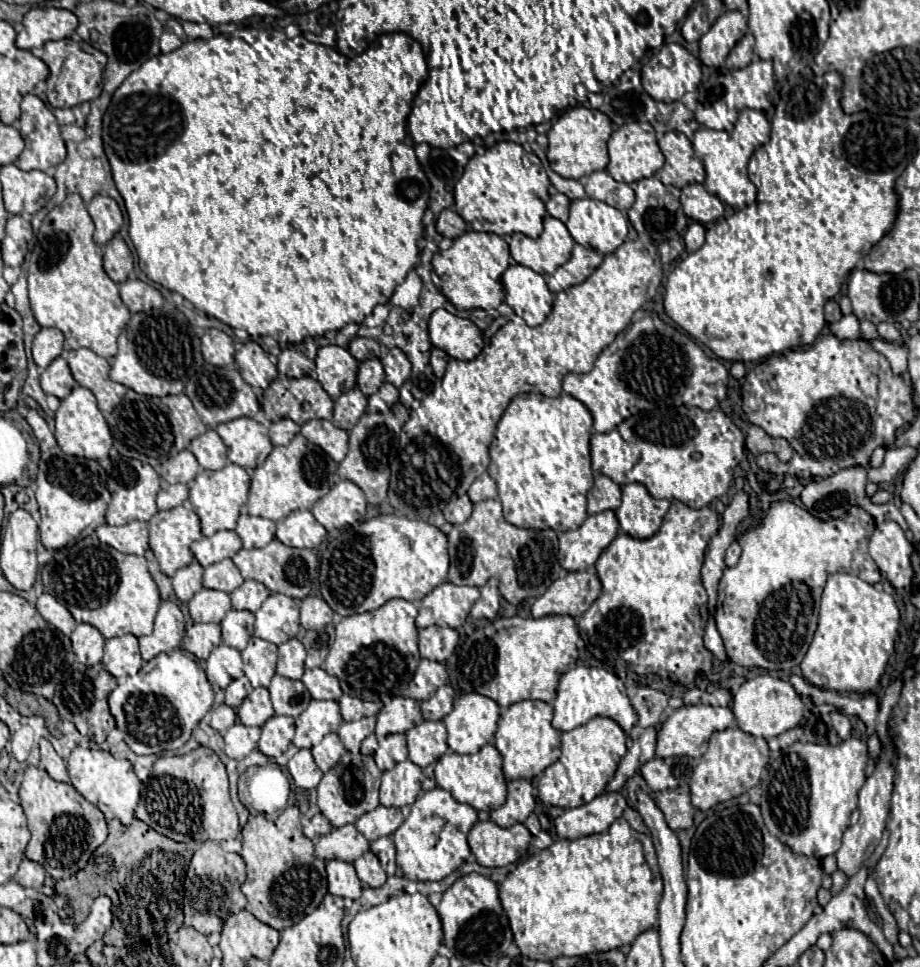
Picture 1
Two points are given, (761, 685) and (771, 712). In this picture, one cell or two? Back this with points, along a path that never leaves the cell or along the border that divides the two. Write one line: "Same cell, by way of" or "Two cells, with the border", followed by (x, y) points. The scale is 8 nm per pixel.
Same cell, by way of (764, 699)

